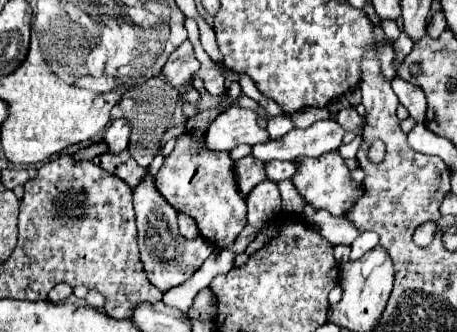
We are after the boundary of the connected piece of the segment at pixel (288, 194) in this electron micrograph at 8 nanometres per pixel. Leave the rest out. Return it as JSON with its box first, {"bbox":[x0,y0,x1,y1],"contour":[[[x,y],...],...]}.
{"bbox":[277,180,303,212],"contour":[[[283,180],[277,186],[279,186],[281,198],[283,198],[283,210],[285,212],[293,212],[293,210],[299,210],[303,206],[301,194],[295,190],[295,186],[289,180]]]}

